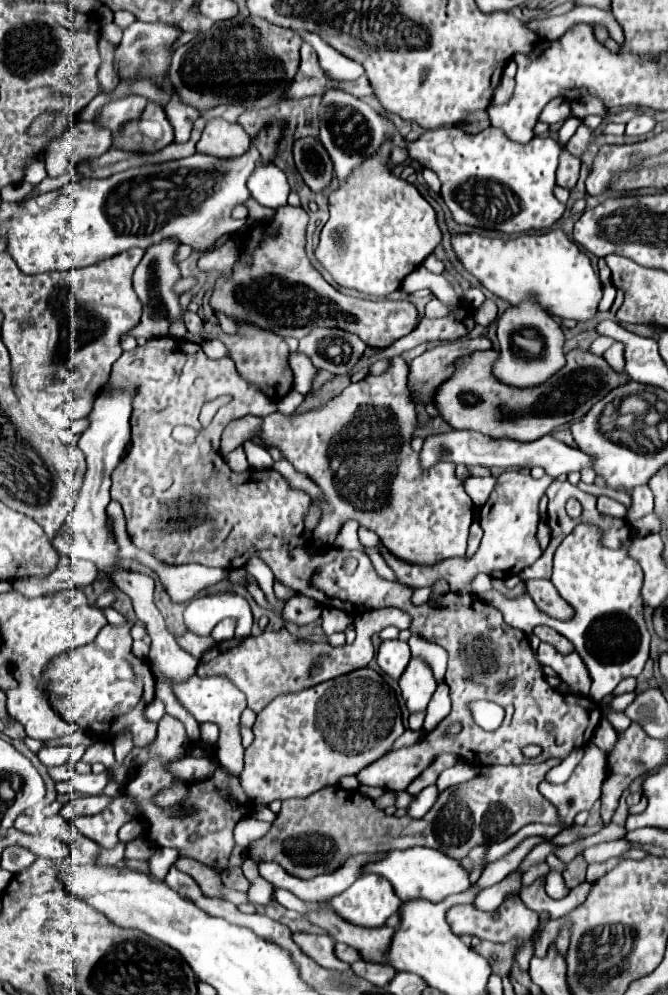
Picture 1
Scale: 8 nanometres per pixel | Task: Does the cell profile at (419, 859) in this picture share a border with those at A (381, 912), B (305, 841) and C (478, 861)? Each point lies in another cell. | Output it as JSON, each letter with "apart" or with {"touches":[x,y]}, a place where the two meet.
{"A":{"touches":[387,880]},"B":{"touches":[427,847]},"C":{"touches":[469,878]}}

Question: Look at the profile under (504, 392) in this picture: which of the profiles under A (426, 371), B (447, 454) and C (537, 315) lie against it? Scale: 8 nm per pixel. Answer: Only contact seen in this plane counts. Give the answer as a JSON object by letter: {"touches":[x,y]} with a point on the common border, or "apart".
{"A":{"touches":[453,369]},"B":{"touches":[502,437]},"C":{"touches":[518,386]}}

